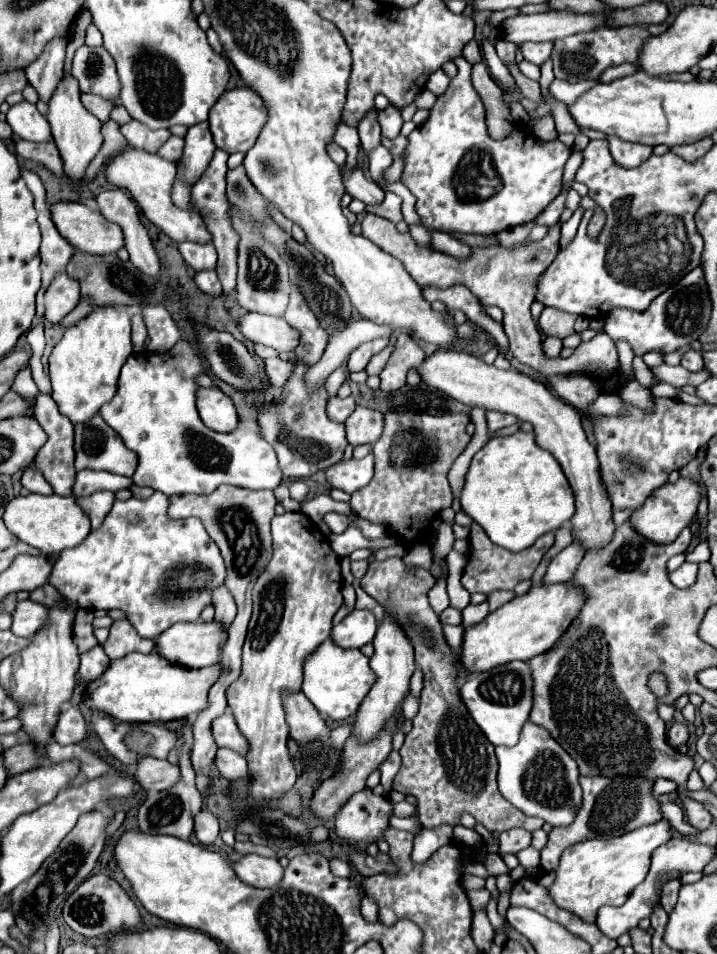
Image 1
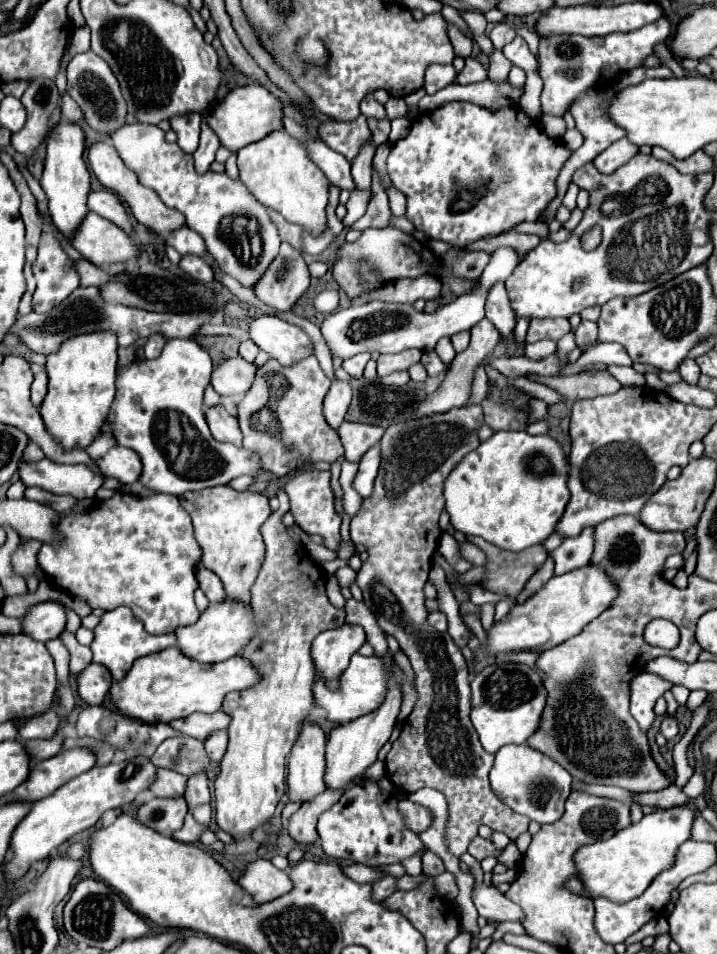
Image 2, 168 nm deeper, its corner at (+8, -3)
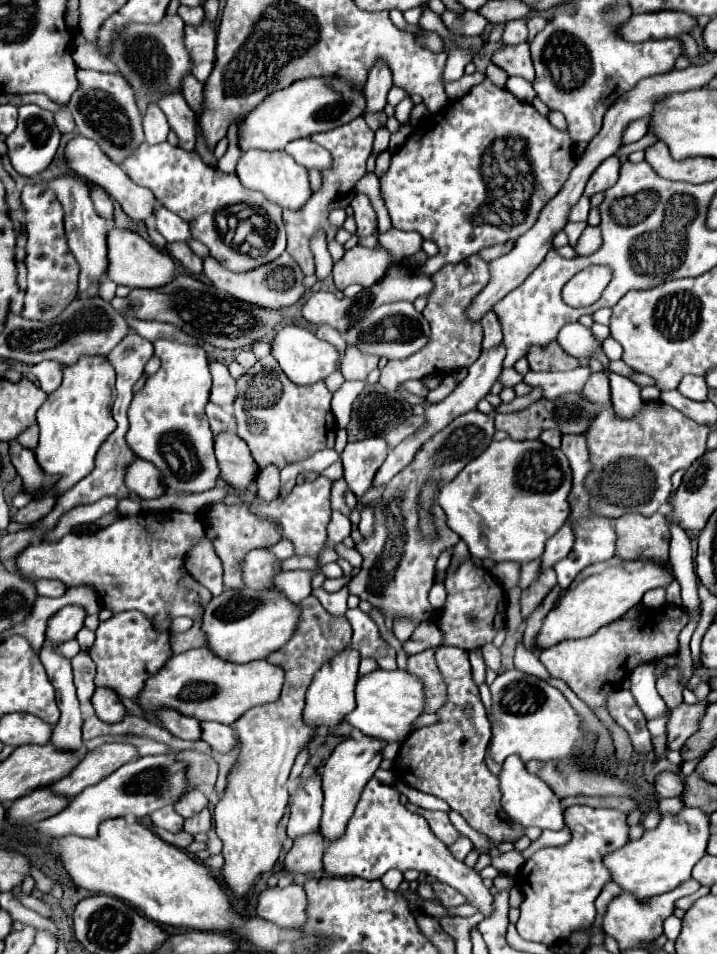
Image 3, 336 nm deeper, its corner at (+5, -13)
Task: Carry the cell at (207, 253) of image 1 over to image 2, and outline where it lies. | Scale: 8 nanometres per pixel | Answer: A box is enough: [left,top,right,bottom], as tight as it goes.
[166,225,206,255]

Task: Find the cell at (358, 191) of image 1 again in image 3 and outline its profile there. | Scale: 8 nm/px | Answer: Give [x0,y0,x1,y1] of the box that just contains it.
[285,137,331,169]

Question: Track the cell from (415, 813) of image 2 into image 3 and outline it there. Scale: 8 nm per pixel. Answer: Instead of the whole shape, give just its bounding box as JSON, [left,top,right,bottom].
[407,803,459,845]

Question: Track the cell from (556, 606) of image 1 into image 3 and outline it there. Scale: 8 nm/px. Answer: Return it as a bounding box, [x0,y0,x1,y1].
[535,559,671,651]

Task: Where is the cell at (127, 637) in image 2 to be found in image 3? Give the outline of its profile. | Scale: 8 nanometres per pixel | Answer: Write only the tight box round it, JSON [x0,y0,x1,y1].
[89,611,193,699]

